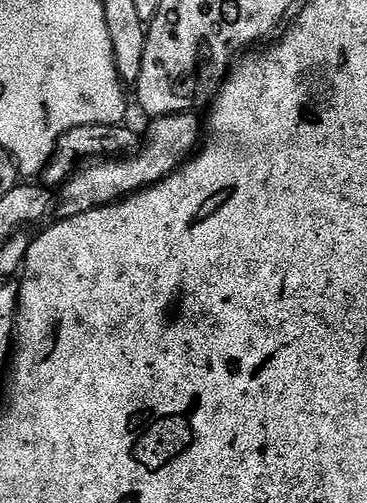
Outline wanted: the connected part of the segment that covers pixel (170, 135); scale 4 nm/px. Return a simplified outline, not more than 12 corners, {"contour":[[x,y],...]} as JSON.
{"contour":[[197,112],[150,119],[136,152],[79,168],[60,219],[115,204],[182,168],[202,143]]}

